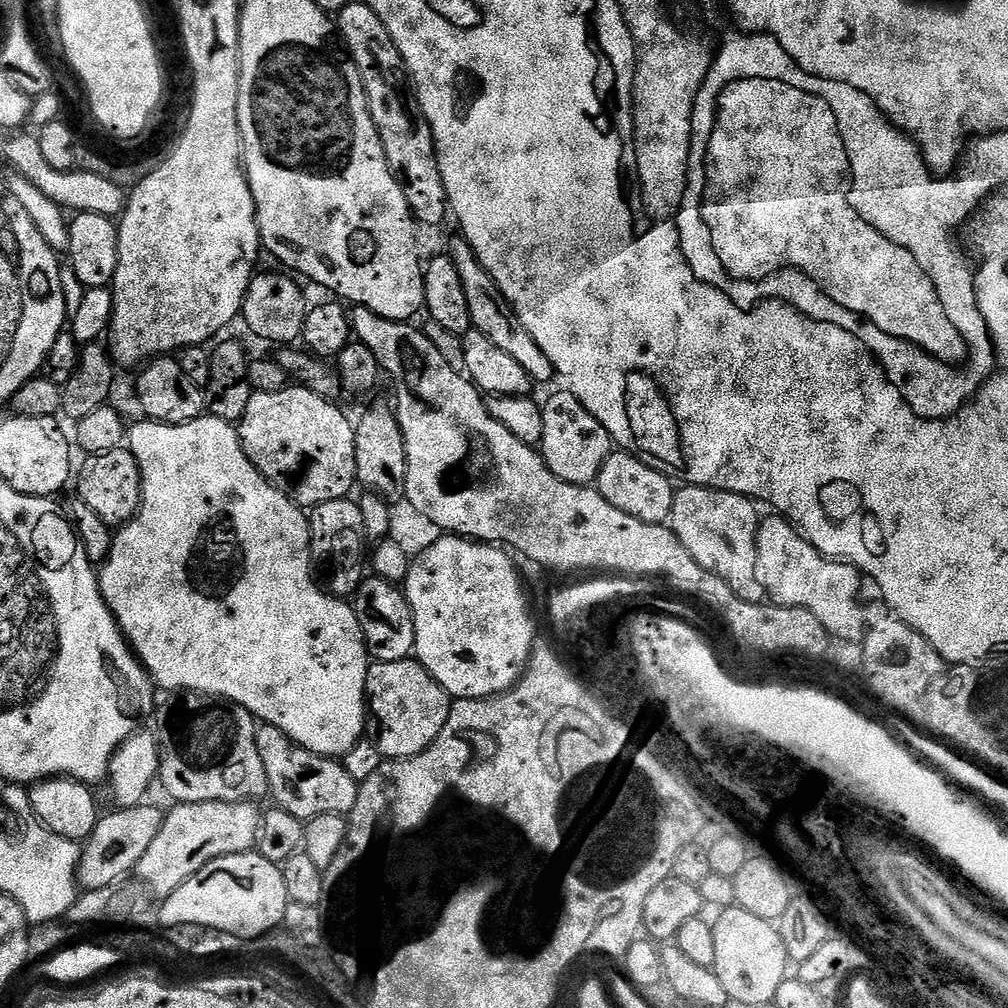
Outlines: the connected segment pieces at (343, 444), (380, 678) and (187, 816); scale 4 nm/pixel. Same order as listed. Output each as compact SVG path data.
M289 386L277 392L253 392L251 398L246 402L244 417L238 422L240 441L252 465L255 466L275 488L280 489L281 492L288 495L290 500L293 500L305 510L317 508L322 502L343 500L351 493L348 491L350 491L352 487L355 489L358 484L356 478L356 429L353 421L351 419L348 421L347 418L344 417L343 410L335 408L334 405L336 404L333 403L331 399L320 397L318 394L303 386Z
M415 658L369 663L364 695L370 713L371 739L390 760L405 760L429 748L434 738L442 734L442 726L446 726L454 703L448 691Z
M226 802L177 803L175 807L176 809L172 813L169 811L165 815L162 830L158 830L158 838L154 838L154 842L150 842L146 854L142 854L142 858L136 863L134 869L140 883L148 889L153 897L157 896L157 898L163 898L174 890L178 890L178 886L182 886L182 882L186 882L186 878L190 878L195 872L202 870L202 866L206 866L206 862L210 862L214 858L253 851L256 846L256 835L260 829L262 812L261 809L256 809L257 805L252 802L242 804L227 804Z

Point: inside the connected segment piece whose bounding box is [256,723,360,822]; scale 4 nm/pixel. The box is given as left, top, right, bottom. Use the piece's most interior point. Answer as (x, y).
(305, 784)

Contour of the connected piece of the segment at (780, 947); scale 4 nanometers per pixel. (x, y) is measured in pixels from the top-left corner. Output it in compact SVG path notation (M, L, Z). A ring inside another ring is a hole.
M738 906L723 909L717 916L720 917L714 920L714 971L726 989L729 1001L737 1000L740 1004L751 1006L775 1001L778 986L782 986L782 982L789 975L790 967L788 951L782 942L780 928L773 921L758 918L750 914L750 910L742 910Z

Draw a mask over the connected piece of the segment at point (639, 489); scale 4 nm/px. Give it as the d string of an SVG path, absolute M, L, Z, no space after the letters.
M628 450L613 451L612 455L606 458L594 487L602 494L602 498L606 498L606 502L610 502L610 506L618 506L622 514L630 514L647 524L667 525L672 518L676 497L674 487L672 488L671 482L668 481L671 479L647 459L639 455L631 456L632 454Z

